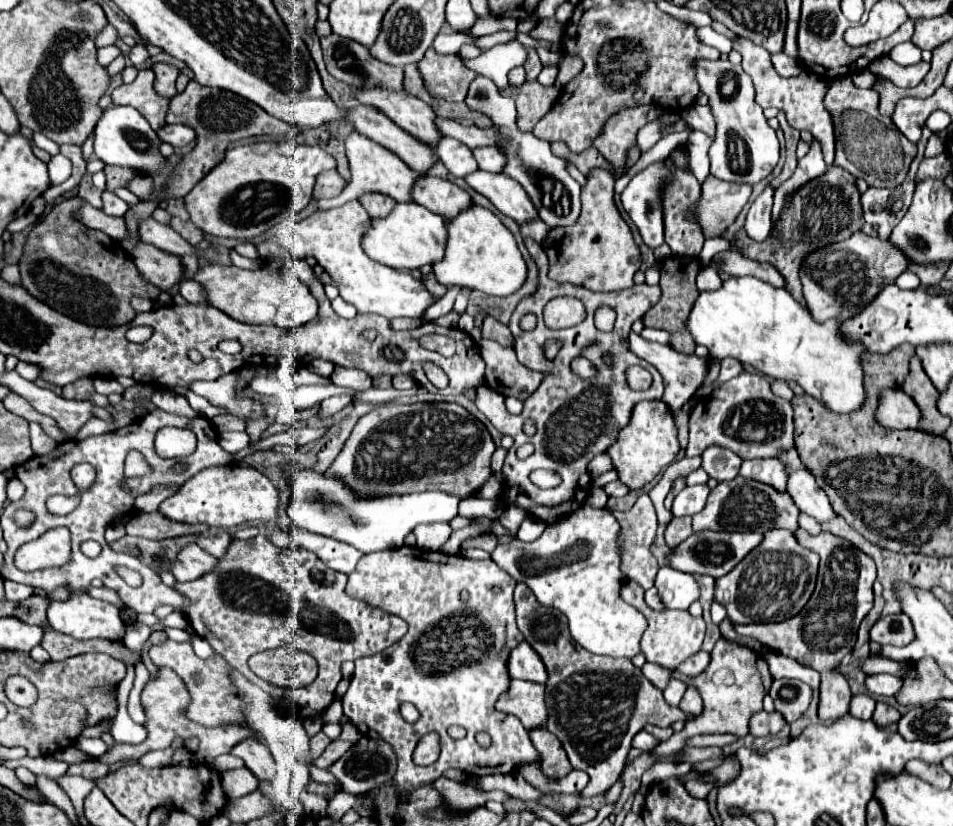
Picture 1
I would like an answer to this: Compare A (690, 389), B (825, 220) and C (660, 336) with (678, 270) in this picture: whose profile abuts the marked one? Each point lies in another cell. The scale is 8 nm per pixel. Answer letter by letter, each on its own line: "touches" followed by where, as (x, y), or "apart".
A: touches (681, 351)
B: apart
C: touches (663, 329)

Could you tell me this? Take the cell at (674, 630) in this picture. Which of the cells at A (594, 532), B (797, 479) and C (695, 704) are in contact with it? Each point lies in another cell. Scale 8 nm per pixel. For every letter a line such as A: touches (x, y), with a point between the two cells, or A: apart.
A: touches (639, 611)
B: apart
C: apart

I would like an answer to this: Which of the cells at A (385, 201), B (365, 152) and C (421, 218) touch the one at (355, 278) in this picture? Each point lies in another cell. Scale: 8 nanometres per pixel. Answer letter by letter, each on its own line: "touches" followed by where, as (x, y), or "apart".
A: touches (364, 208)
B: touches (338, 206)
C: touches (374, 259)

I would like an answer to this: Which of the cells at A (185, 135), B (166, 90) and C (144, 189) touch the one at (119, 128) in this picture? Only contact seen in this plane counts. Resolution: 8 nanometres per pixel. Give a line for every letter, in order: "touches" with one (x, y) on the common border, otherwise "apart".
A: touches (159, 137)
B: apart
C: touches (144, 174)

